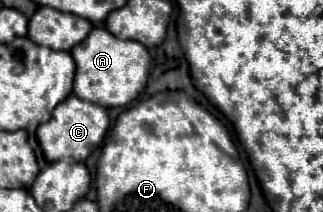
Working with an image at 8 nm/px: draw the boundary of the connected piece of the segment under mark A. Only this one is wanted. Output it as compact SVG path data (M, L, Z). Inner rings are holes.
M94 27L92 33L70 53L76 63L74 95L84 101L102 107L124 107L146 87L152 59L146 47L138 41L120 41L118 37L112 37L108 29Z

